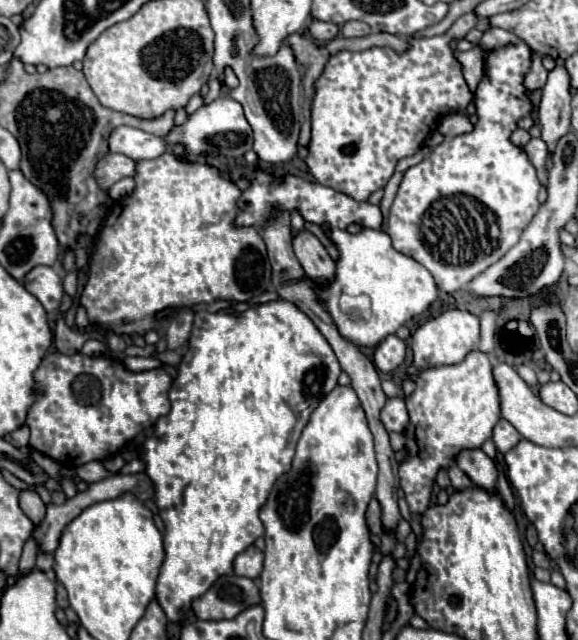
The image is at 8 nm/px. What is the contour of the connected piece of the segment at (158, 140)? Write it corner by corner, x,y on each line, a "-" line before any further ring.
117,127
109,137
111,153
127,155
135,161
143,159
157,159
163,153
171,151
171,145
163,137
149,135
135,127

